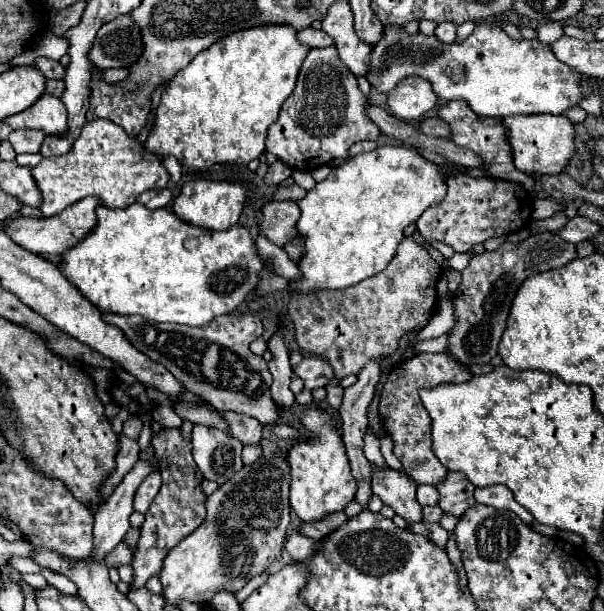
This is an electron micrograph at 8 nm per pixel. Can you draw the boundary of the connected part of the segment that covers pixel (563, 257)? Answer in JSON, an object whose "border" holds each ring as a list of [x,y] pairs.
{"border":[[[537,233],[519,243],[503,243],[495,251],[485,251],[469,261],[461,271],[459,293],[453,297],[455,327],[449,331],[447,349],[463,363],[487,365],[499,351],[499,341],[505,331],[505,321],[519,285],[541,271],[557,269],[577,257],[577,245],[561,239],[557,233]]]}

